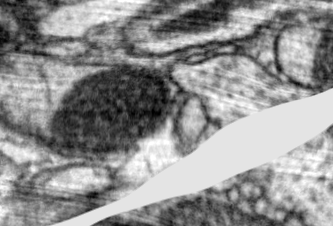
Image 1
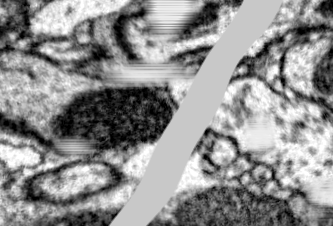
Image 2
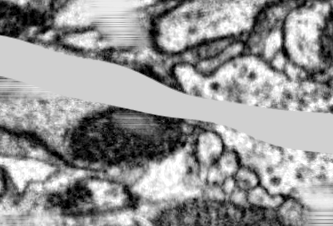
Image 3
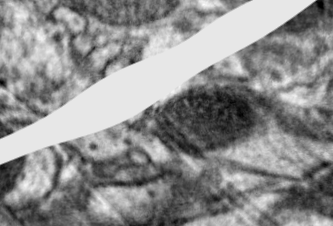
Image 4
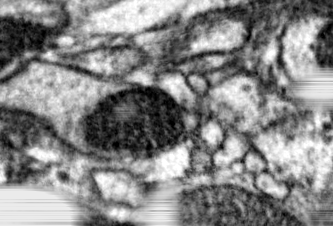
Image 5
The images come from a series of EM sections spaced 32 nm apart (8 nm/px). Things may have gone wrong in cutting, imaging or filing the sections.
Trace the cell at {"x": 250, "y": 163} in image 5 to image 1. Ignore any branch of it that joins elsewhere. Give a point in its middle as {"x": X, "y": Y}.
{"x": 249, "y": 192}

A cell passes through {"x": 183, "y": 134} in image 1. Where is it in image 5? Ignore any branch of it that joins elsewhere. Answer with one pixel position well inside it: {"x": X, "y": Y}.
{"x": 213, "y": 135}

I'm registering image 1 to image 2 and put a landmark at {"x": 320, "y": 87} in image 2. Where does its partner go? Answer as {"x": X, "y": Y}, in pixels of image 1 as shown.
{"x": 320, "y": 77}

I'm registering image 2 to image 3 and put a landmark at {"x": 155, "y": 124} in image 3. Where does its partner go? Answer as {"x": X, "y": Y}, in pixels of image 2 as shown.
{"x": 151, "y": 108}

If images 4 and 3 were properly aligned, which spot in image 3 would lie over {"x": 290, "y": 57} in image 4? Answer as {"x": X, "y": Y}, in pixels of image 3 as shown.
{"x": 55, "y": 207}

